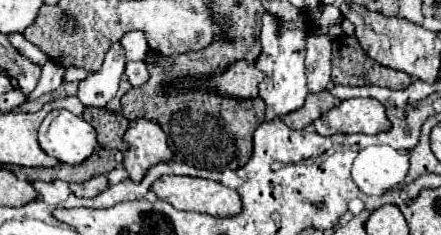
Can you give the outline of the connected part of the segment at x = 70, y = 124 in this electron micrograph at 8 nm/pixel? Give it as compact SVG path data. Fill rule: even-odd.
M52 110L38 130L40 148L66 164L84 162L96 148L96 130L68 110Z

